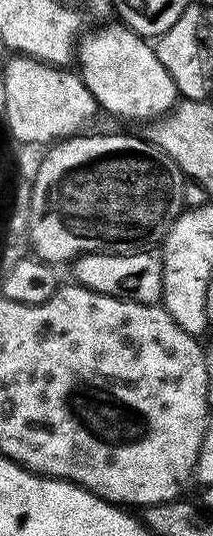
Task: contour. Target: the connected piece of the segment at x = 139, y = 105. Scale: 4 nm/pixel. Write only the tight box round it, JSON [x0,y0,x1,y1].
[76,23,180,121]

